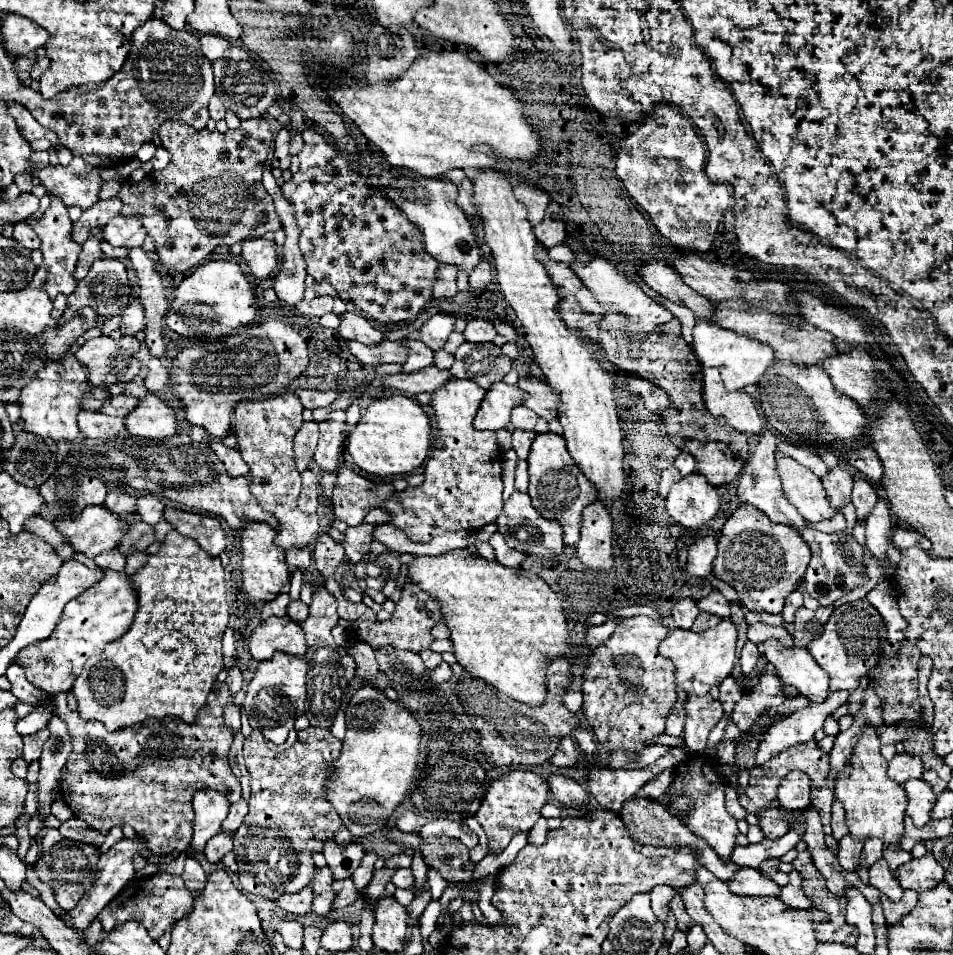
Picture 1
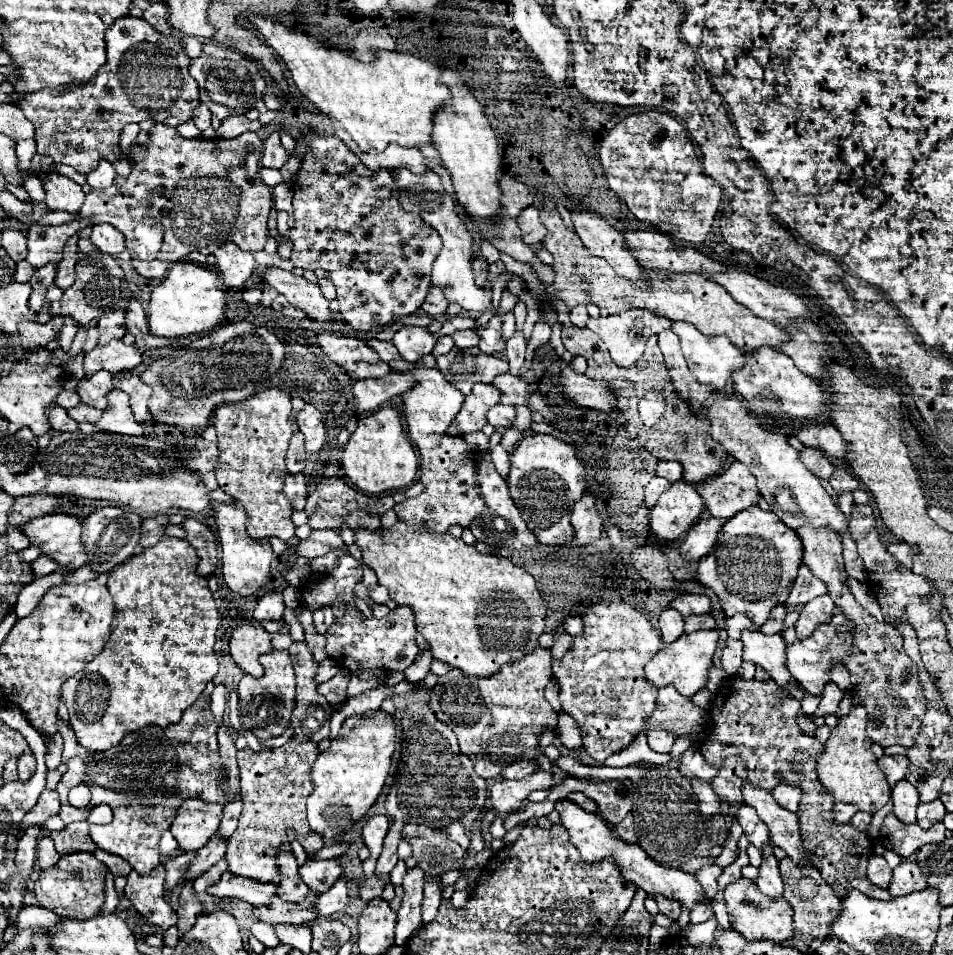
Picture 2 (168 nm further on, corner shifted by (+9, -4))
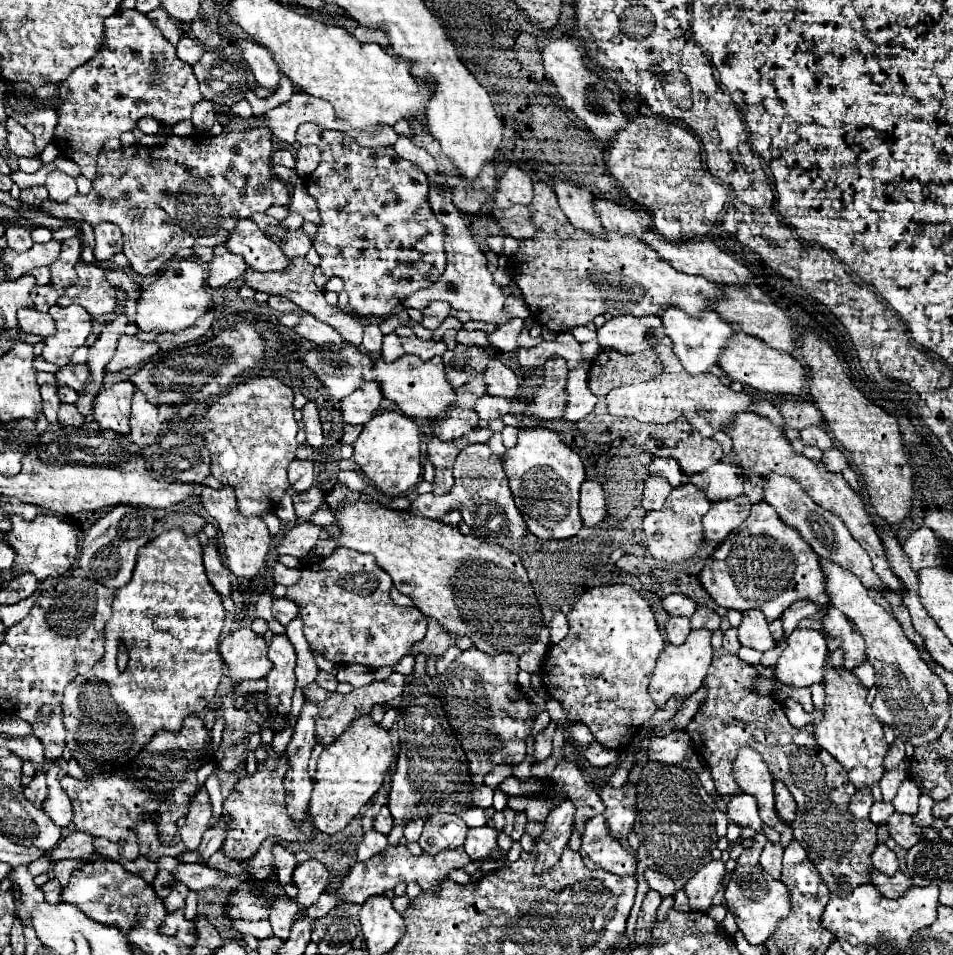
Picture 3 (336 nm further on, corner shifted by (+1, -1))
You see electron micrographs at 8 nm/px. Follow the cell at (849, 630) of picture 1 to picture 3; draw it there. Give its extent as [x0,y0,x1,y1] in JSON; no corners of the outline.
[775,627,829,687]

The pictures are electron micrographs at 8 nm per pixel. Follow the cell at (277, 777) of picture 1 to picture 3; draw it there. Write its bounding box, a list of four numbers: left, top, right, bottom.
[223,745,317,859]

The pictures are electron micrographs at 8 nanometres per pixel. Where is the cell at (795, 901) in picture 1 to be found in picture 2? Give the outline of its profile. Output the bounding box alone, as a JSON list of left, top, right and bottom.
[755,844,783,898]

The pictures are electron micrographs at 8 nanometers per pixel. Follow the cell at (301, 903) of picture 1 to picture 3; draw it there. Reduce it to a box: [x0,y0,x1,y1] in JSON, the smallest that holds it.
[173,863,229,891]

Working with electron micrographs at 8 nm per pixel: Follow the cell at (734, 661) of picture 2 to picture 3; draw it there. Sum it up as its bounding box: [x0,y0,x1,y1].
[723,629,741,655]

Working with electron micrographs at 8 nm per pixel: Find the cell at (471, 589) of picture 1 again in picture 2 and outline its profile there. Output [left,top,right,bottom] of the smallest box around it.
[355,522,547,676]

